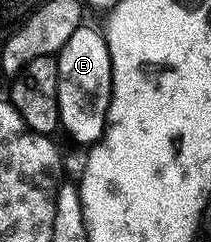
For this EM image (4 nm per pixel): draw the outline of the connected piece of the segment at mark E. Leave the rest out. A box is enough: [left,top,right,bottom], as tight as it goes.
[57,24,111,144]

